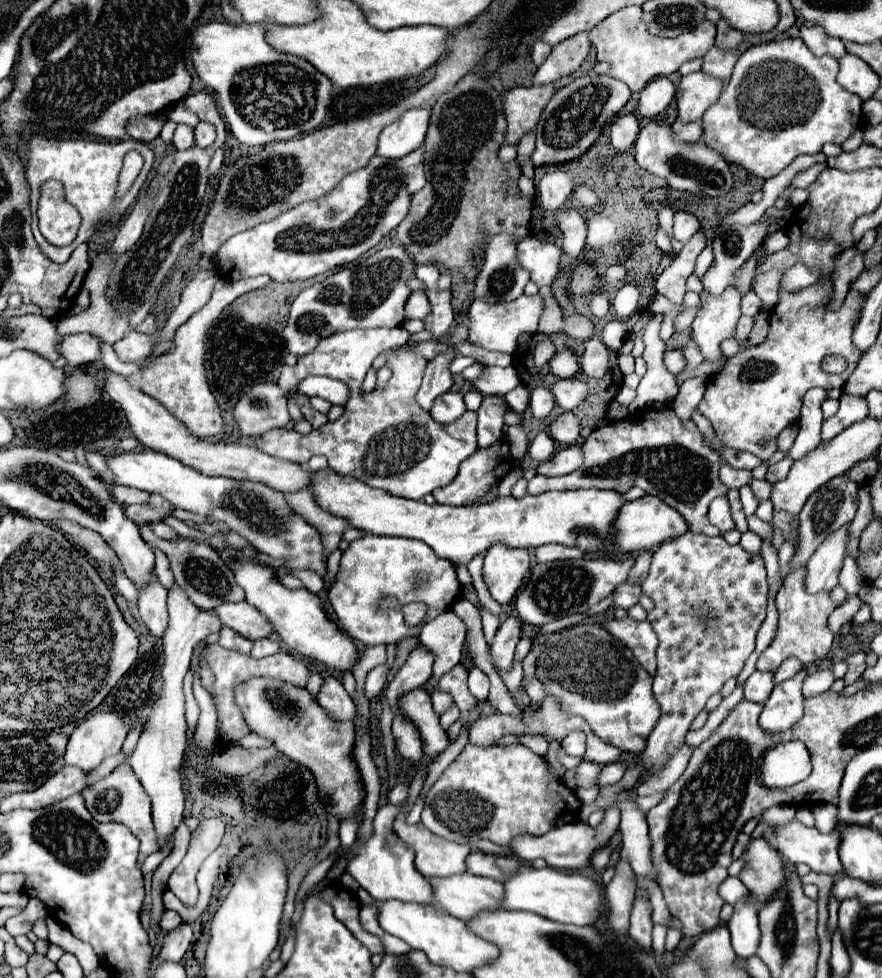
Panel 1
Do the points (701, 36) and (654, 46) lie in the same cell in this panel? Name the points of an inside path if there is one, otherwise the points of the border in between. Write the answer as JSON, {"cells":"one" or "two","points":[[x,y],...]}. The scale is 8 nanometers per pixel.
{"cells":"one","points":[[694,42]]}

